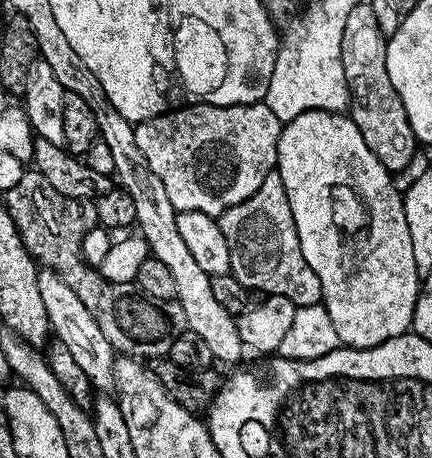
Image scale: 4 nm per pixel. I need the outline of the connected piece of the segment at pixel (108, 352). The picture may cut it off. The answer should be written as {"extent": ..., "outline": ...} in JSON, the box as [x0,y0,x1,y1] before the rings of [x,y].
{"extent":[38,268,116,392],"outline":[[[42,268],[38,271],[38,282],[40,284],[40,297],[44,300],[44,312],[48,312],[50,329],[53,337],[63,342],[72,352],[72,360],[84,368],[84,376],[88,376],[91,387],[98,392],[110,392],[114,390],[114,363],[116,351],[109,340],[100,332],[100,324],[92,320],[92,312],[84,308],[80,296],[56,276],[56,272]]]}

